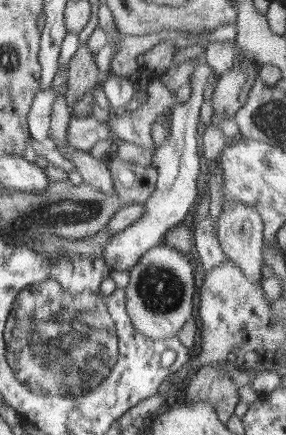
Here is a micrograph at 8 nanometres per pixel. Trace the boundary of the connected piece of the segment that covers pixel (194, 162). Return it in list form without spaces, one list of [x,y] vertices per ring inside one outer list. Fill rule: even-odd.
[[[204,53],[198,57],[198,64],[195,67],[194,73],[191,77],[191,93],[187,96],[187,99],[181,100],[173,106],[173,111],[171,115],[171,131],[169,136],[166,138],[161,146],[154,146],[153,154],[154,160],[158,163],[156,167],[158,168],[158,180],[154,192],[148,197],[144,205],[144,216],[138,219],[137,222],[134,221],[128,228],[121,230],[120,232],[114,233],[113,237],[110,237],[108,244],[103,251],[103,259],[105,265],[109,268],[110,272],[113,270],[129,270],[135,265],[135,262],[145,253],[148,252],[152,247],[160,244],[162,236],[182,222],[191,209],[195,208],[194,202],[198,200],[198,174],[200,174],[200,152],[198,152],[198,128],[199,114],[204,98],[204,89],[206,85],[206,79],[212,75],[213,69],[208,65],[206,55]]]

